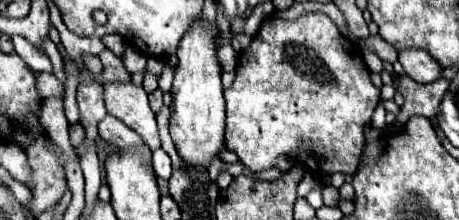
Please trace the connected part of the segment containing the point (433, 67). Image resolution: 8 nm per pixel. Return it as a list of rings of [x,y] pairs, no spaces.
[[[404,50],[400,52],[400,64],[404,66],[406,74],[420,82],[420,84],[428,84],[428,82],[436,82],[442,74],[442,66],[430,56],[426,54],[426,50]]]

